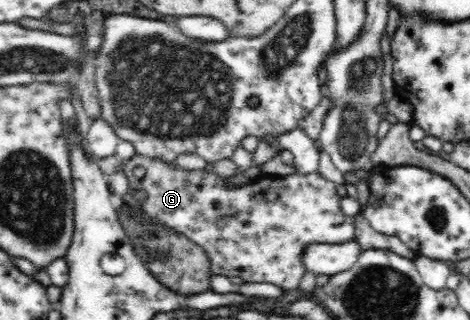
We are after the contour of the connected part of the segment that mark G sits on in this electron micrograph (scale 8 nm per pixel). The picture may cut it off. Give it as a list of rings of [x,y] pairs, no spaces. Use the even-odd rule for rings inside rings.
[[[140,154],[134,155],[132,158],[122,165],[122,171],[127,176],[130,183],[130,190],[122,196],[122,203],[125,206],[137,206],[141,210],[141,214],[149,220],[149,222],[157,222],[157,224],[163,224],[168,228],[183,234],[186,238],[189,238],[194,244],[199,244],[204,249],[204,253],[208,255],[210,259],[210,269],[212,269],[212,276],[240,276],[243,282],[268,282],[268,284],[274,284],[278,288],[285,288],[286,290],[298,289],[300,286],[300,280],[305,273],[305,267],[302,263],[302,254],[304,248],[310,246],[310,244],[336,244],[341,242],[348,242],[355,240],[355,224],[354,217],[346,216],[340,208],[340,200],[342,198],[337,194],[337,186],[334,182],[329,182],[324,179],[320,173],[314,172],[306,174],[306,176],[290,176],[290,184],[284,184],[284,178],[264,178],[260,176],[260,180],[256,182],[249,182],[246,184],[238,184],[238,186],[228,186],[228,178],[224,179],[216,175],[214,171],[203,170],[183,170],[176,166],[173,168],[170,163],[161,160],[160,158],[150,158],[148,156],[141,156]],[[137,167],[144,167],[145,175],[141,179],[134,177],[134,169]],[[142,190],[146,193],[146,200],[144,202],[138,202],[134,198],[134,191]]]

